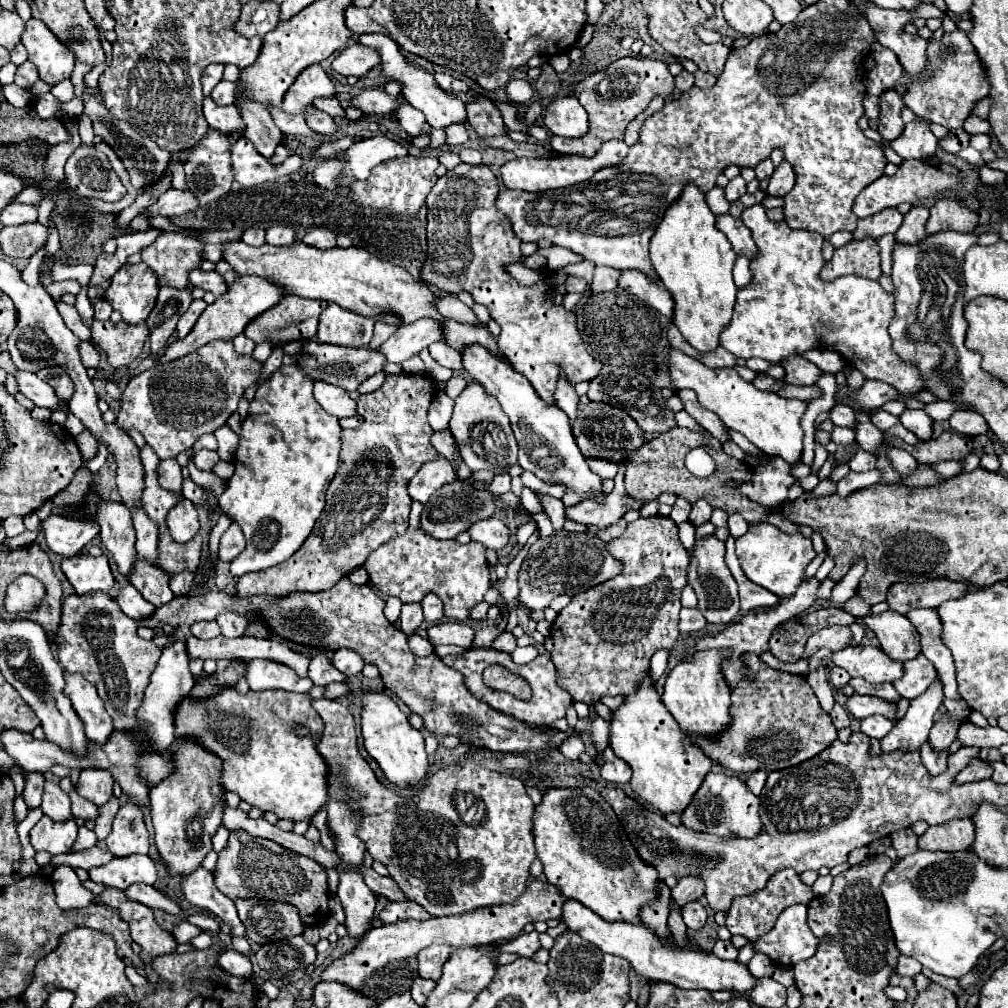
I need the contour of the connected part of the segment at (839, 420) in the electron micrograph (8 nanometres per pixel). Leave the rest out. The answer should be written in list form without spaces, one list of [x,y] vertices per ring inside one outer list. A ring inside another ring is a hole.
[[[837,403],[837,405],[829,411],[829,419],[833,421],[833,425],[853,427],[853,421],[855,421],[855,411],[853,411],[849,405],[841,405],[841,403]]]

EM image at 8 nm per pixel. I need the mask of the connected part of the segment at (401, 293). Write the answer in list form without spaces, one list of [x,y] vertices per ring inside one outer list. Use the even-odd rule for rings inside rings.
[[[237,239],[237,241],[223,243],[223,259],[235,269],[235,273],[239,277],[257,275],[257,277],[279,283],[291,295],[337,303],[339,307],[351,309],[365,317],[375,317],[383,311],[393,311],[393,313],[401,315],[403,323],[413,323],[421,317],[433,317],[439,323],[443,323],[445,343],[451,345],[453,349],[463,351],[465,345],[481,343],[493,355],[501,357],[497,341],[489,335],[485,325],[461,325],[453,319],[441,317],[433,307],[435,295],[427,289],[427,285],[423,281],[413,279],[403,267],[383,261],[365,249],[331,247],[331,249],[321,251],[321,249],[309,247],[299,241],[293,245],[285,245],[285,247],[275,247],[269,243],[263,243],[261,247],[253,247],[253,245],[243,243],[241,239]]]

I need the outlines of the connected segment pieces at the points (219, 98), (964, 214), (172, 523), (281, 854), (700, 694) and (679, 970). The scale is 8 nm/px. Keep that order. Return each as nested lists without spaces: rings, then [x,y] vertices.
[[[221,81],[221,83],[213,89],[211,97],[213,97],[217,103],[221,103],[221,105],[235,103],[235,83],[231,83],[231,81]]]
[[[941,199],[931,207],[931,217],[927,221],[927,235],[939,231],[973,231],[979,225],[979,215],[965,209],[959,203]]]
[[[189,499],[179,503],[179,505],[175,505],[167,513],[167,527],[169,527],[171,537],[177,543],[185,543],[185,541],[193,539],[193,535],[197,535],[197,531],[199,531],[195,505]]]
[[[231,833],[229,843],[219,851],[215,867],[215,885],[221,893],[231,897],[259,897],[267,901],[291,903],[299,909],[301,921],[309,927],[321,925],[327,919],[327,873],[317,861],[301,857],[269,839],[249,837],[249,833]]]
[[[707,649],[697,651],[689,661],[679,661],[663,685],[663,705],[679,723],[685,733],[709,737],[719,733],[725,725],[729,725],[729,705],[731,705],[731,689],[723,679],[723,663],[729,657],[729,649]]]
[[[565,901],[563,905],[563,923],[569,931],[577,933],[581,939],[597,945],[603,953],[613,953],[625,957],[631,967],[653,981],[669,981],[681,989],[731,989],[735,993],[749,993],[753,985],[757,985],[757,977],[749,971],[745,963],[739,961],[723,961],[715,955],[705,955],[703,951],[675,951],[663,947],[663,943],[649,933],[649,929],[633,927],[627,923],[609,923],[601,921],[591,909],[585,909],[579,901]]]

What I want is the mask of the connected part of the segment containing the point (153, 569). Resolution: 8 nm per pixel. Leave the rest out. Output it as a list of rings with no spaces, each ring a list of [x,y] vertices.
[[[137,555],[133,561],[133,577],[129,577],[129,581],[155,607],[161,607],[175,597],[169,589],[169,575],[161,567],[141,561]]]

